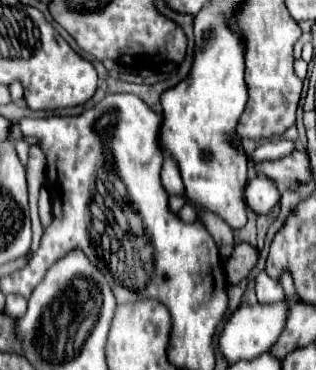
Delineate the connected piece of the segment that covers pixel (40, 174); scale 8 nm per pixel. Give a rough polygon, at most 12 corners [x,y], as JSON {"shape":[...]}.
{"shape":[[37,145],[30,147],[28,173],[32,253],[42,237],[38,191],[46,181],[46,158]]}

